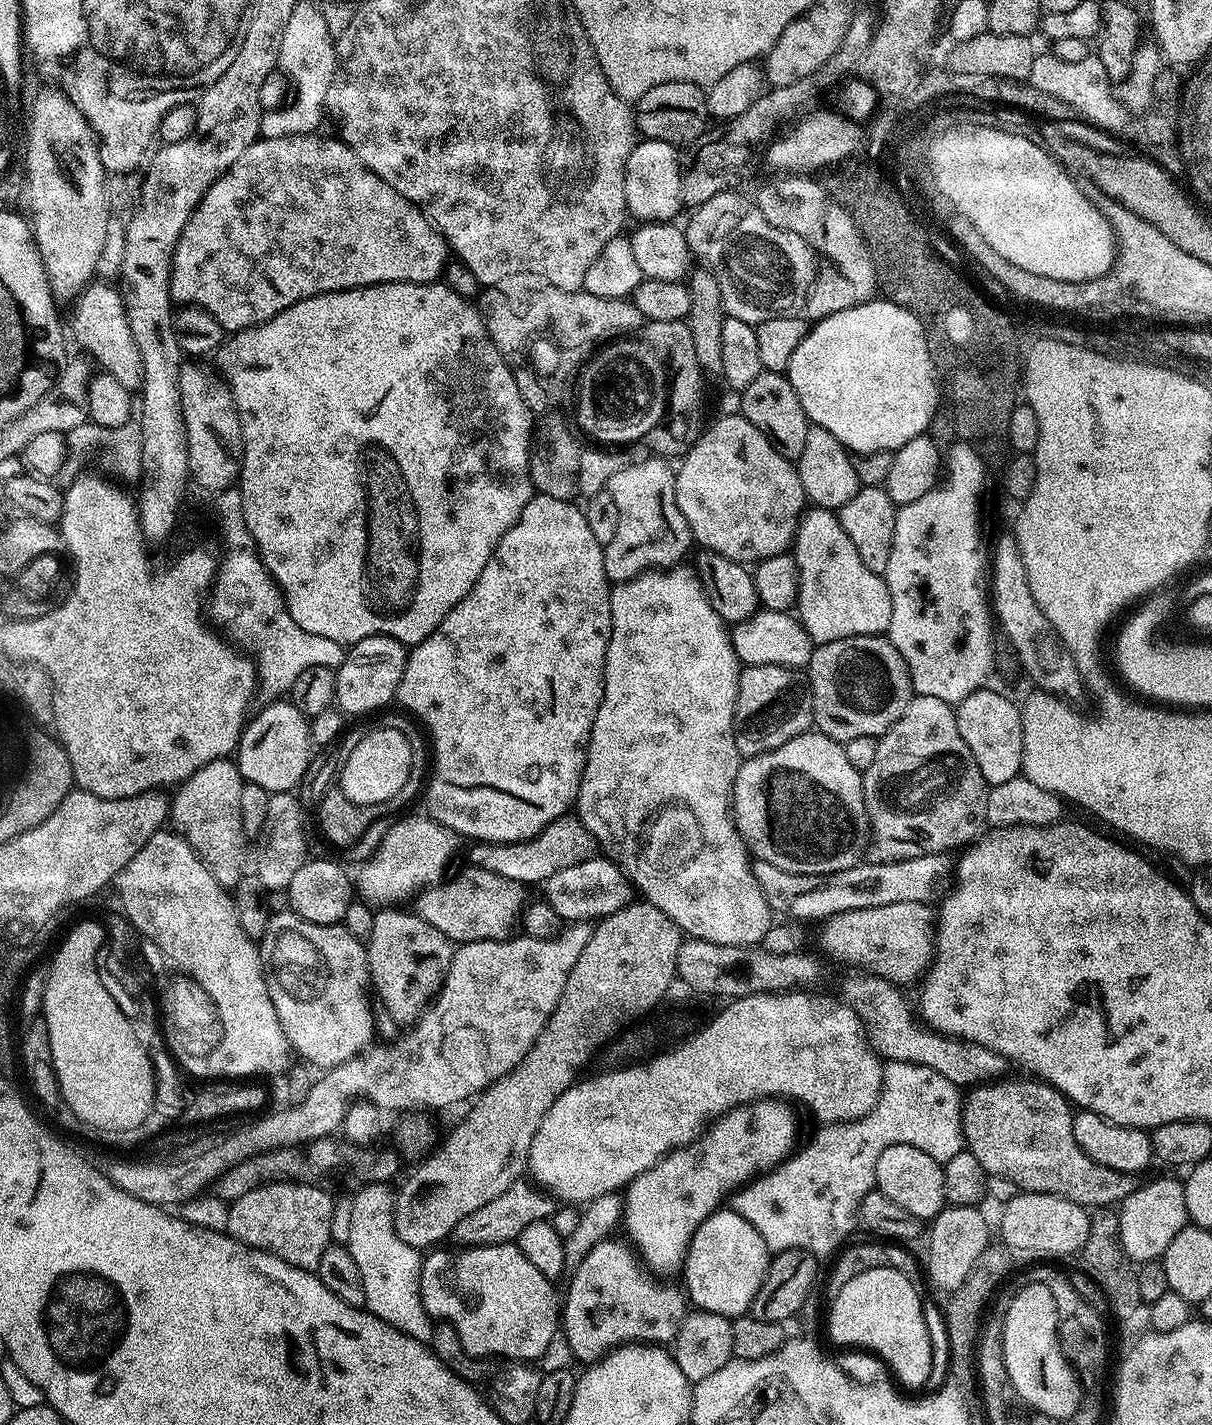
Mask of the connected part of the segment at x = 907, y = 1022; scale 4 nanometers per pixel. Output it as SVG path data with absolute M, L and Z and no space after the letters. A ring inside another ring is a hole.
M871 974L863 975L845 982L842 996L860 1015L872 1047L885 1061L905 1060L911 1064L930 1066L930 1070L938 1070L938 1074L950 1078L950 1082L957 1086L975 1086L981 1082L995 1081L1005 1075L1004 1070L1008 1064L1003 1056L981 1044L936 1032L917 1019L913 1005L912 1008L908 1005L907 998L900 993L903 991L891 980Z

